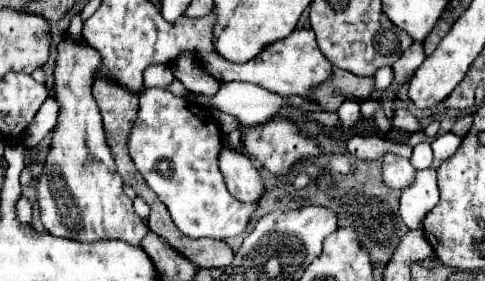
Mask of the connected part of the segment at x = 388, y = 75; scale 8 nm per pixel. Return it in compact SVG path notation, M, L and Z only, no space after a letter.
M382 67L378 69L378 75L376 75L376 89L386 89L394 79L394 69L392 67Z

